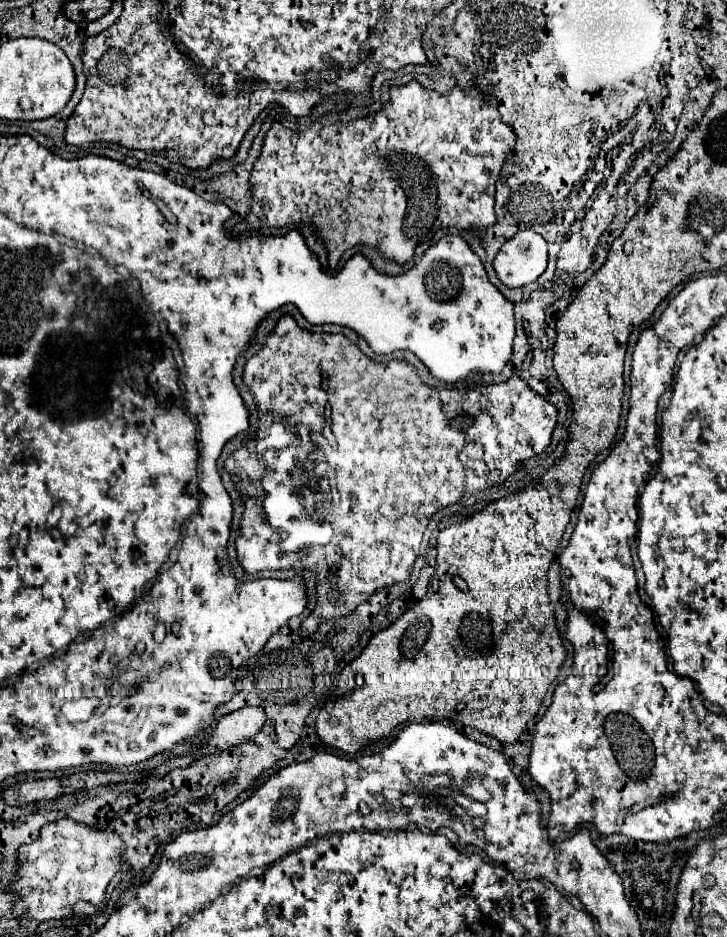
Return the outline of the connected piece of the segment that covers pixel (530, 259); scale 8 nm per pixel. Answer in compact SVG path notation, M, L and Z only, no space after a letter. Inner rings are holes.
M521 230L507 240L493 260L497 278L509 286L519 288L535 282L547 268L547 242L533 230Z

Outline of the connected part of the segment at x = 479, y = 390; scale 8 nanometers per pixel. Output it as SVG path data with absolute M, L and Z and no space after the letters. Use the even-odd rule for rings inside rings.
M283 316L267 336L263 350L247 360L243 382L251 388L259 406L259 434L250 438L243 448L235 450L225 462L225 470L231 474L243 502L259 502L255 500L260 495L256 484L260 481L263 488L267 476L279 476L291 484L293 494L299 496L307 514L323 515L321 522L333 525L329 544L285 554L279 546L279 532L271 528L265 508L263 513L247 513L245 506L243 512L241 536L235 544L239 562L247 574L289 568L317 572L317 604L303 620L301 636L313 634L323 620L341 618L355 610L377 590L407 580L429 518L437 510L459 502L465 494L505 482L527 458L545 450L557 424L557 408L533 392L519 376L503 384L437 390L421 384L413 366L399 360L375 364L343 334L307 332L299 328L291 316ZM273 424L289 426L289 430L302 424L311 434L297 433L295 444L285 450L275 452L267 448L260 453L257 444L269 436Z

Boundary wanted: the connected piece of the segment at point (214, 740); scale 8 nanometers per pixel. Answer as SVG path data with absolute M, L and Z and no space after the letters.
M245 706L237 712L231 712L227 716L223 716L215 728L215 732L209 736L209 740L205 744L211 744L219 750L231 748L239 742L247 742L251 740L265 722L265 710L263 708L253 708L253 706Z

